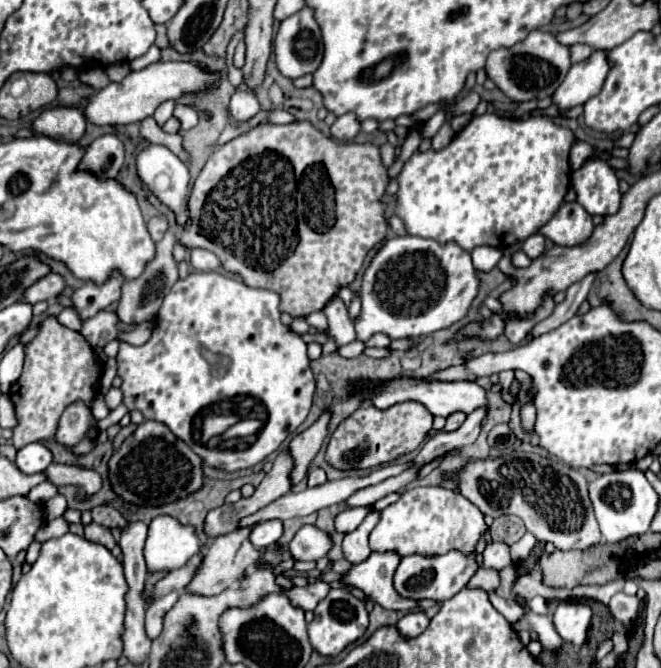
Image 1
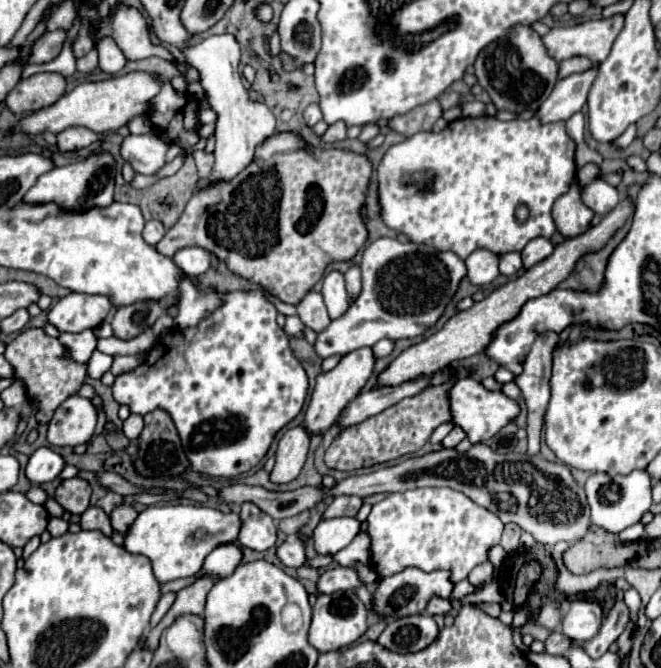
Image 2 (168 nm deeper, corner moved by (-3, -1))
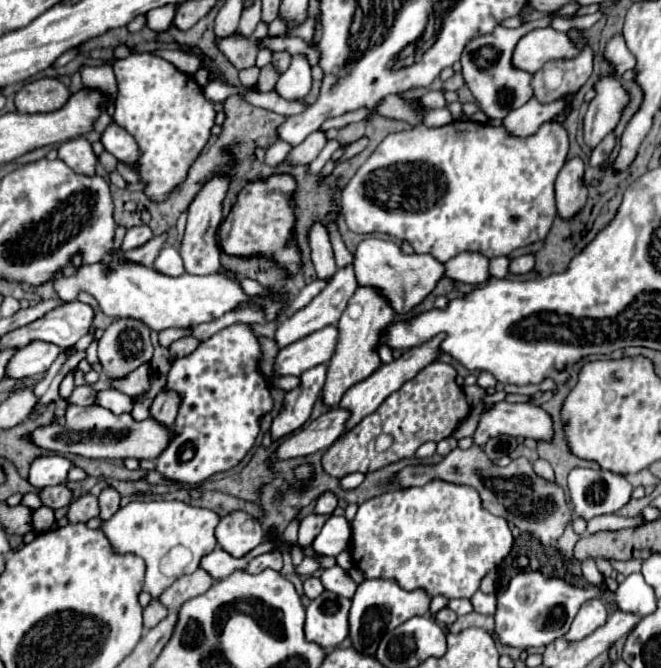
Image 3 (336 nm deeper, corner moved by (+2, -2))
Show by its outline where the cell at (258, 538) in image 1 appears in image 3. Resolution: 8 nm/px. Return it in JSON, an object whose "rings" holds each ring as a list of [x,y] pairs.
{"rings":[[[235,510],[221,518],[219,526],[215,528],[217,544],[233,556],[243,556],[255,546],[265,540],[265,530],[261,522],[247,512]]]}

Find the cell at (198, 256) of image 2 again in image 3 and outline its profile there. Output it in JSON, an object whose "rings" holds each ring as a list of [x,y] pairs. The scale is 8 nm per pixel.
{"rings":[[[165,246],[159,254],[159,258],[153,264],[155,270],[169,274],[169,276],[181,276],[185,274],[183,270],[183,258],[179,258],[179,248],[177,246]]]}

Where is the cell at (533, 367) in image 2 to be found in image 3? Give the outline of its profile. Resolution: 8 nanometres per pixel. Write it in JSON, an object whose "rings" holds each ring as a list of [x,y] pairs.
{"rings":[[[543,458],[535,460],[535,462],[533,462],[533,468],[535,468],[535,472],[537,472],[541,478],[553,480],[553,468],[551,468],[551,464],[549,464],[547,460],[543,460]]]}

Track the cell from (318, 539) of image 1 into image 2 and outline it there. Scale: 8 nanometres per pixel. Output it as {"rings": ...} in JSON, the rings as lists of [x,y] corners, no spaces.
{"rings":[[[288,535],[288,539],[276,549],[276,557],[286,567],[300,567],[306,561],[304,555],[304,543],[296,535]]]}

